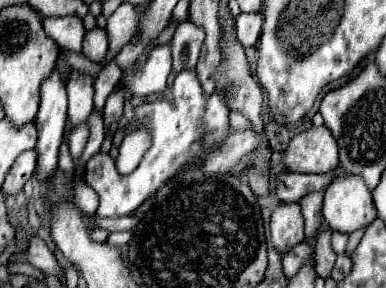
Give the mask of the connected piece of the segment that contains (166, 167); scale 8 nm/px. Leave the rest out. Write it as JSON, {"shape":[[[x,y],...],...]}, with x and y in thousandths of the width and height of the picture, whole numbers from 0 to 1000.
{"shape":[[[477,240],[466,267],[451,274],[446,302],[446,344],[412,344],[383,354],[352,375],[352,427],[389,448],[394,469],[394,510],[368,545],[358,587],[337,608],[311,601],[280,601],[280,566],[228,566],[218,622],[223,635],[254,670],[259,712],[254,747],[259,753],[316,753],[352,733],[389,670],[404,670],[472,573],[487,573],[503,545],[549,524],[575,476],[585,476],[585,434],[591,434],[591,372],[580,365],[575,337],[554,323],[544,344],[528,337],[518,281],[508,267],[508,247]]]}

